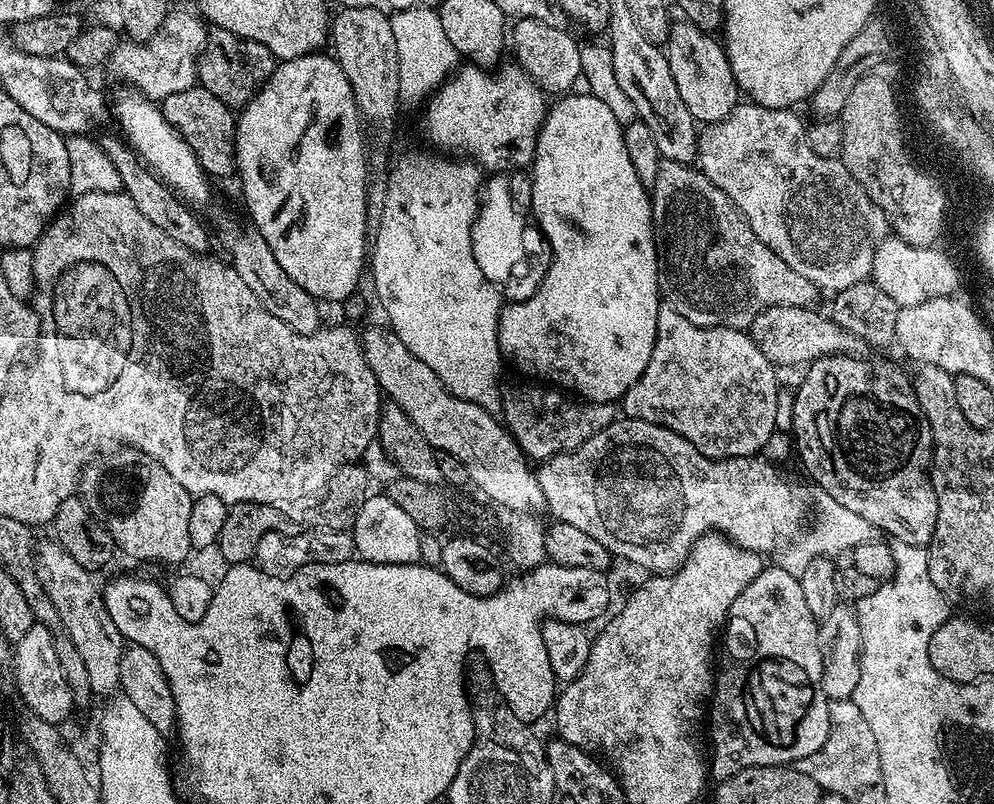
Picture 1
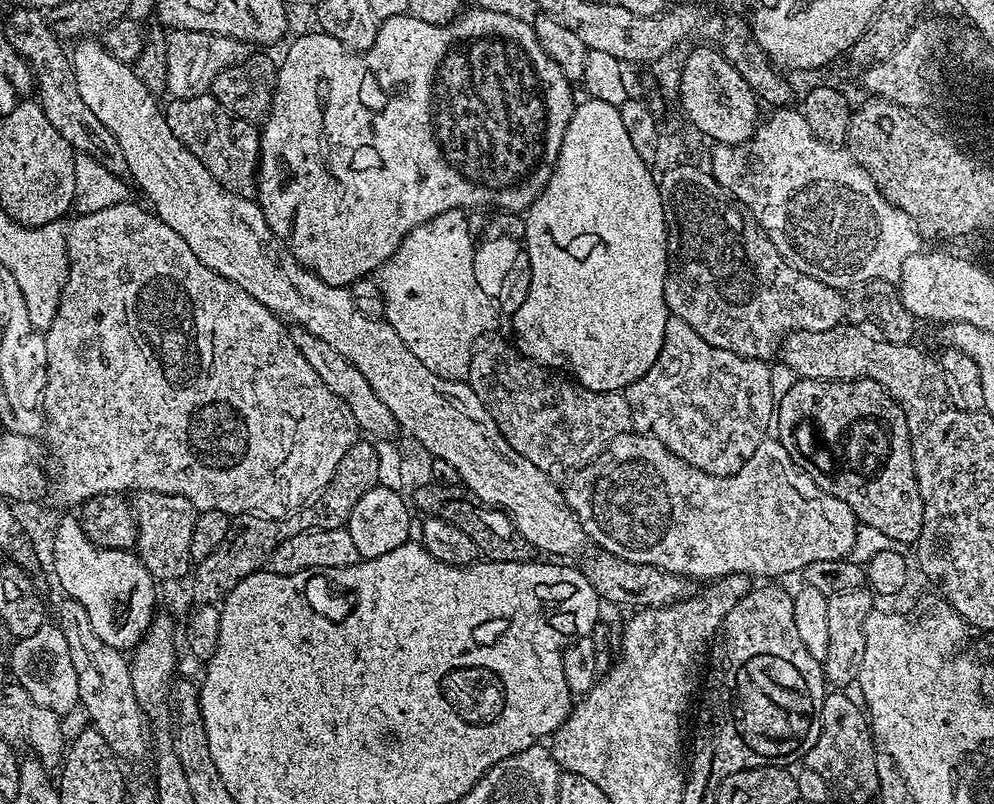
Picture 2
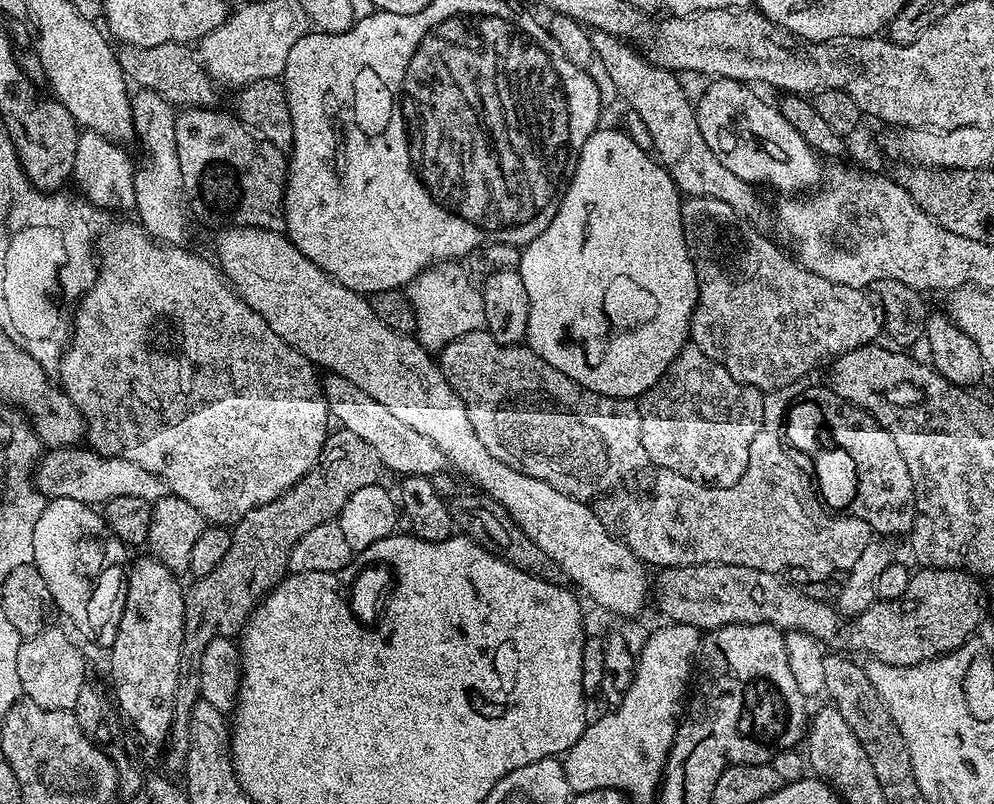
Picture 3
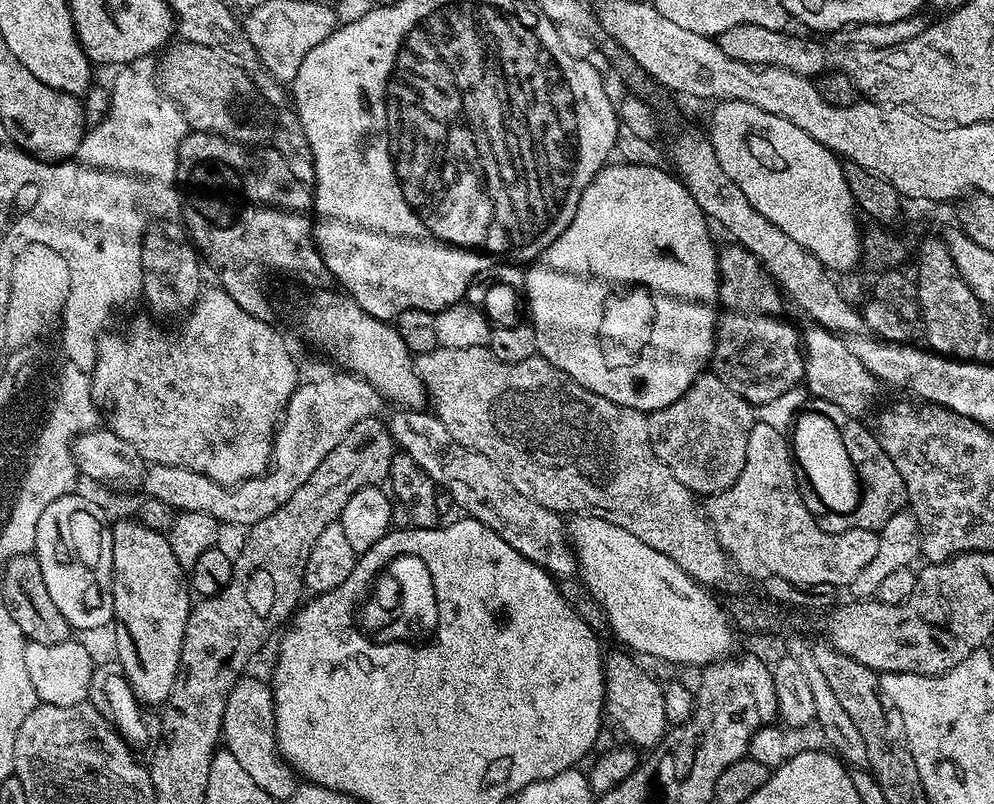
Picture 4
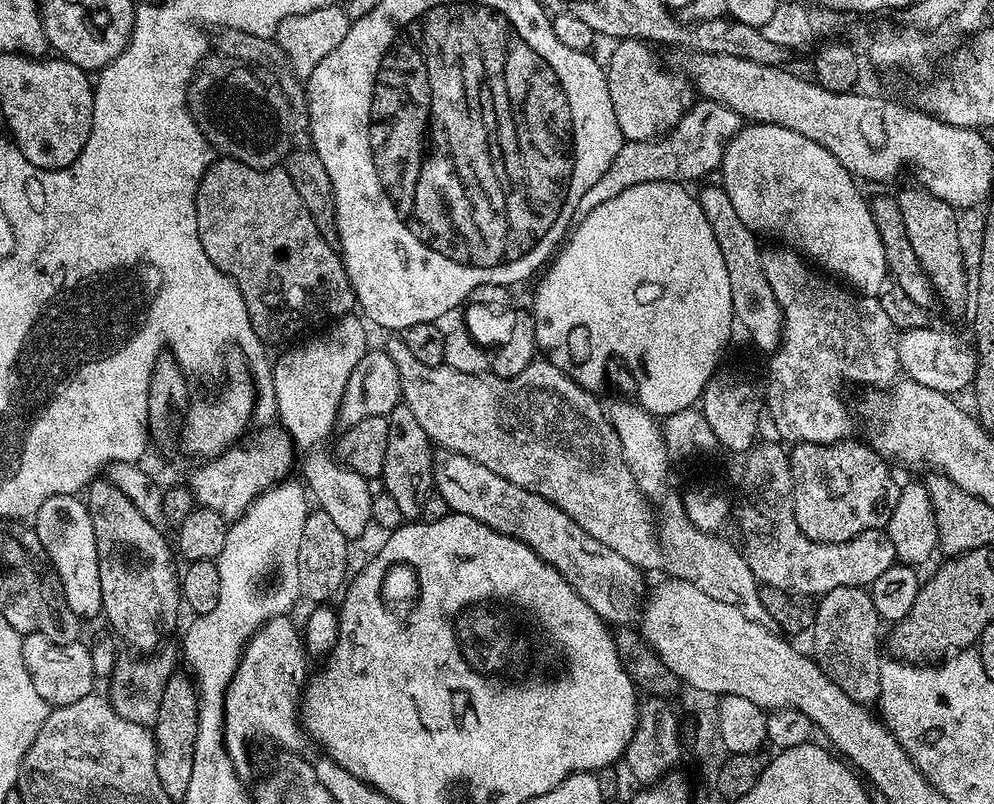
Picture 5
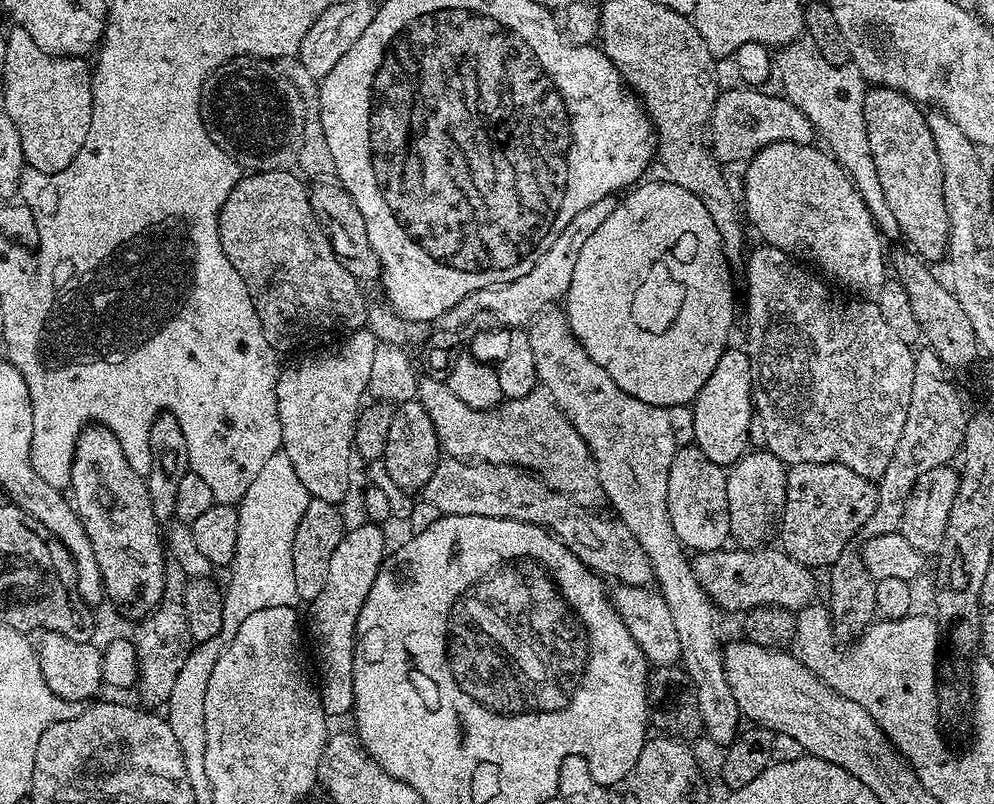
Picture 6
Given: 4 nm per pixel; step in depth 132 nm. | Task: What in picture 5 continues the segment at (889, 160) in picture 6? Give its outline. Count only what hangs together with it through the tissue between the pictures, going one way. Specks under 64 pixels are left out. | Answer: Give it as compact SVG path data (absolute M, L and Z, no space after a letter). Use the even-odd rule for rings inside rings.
M913 186L904 188L896 196L898 206L902 206L902 218L906 222L906 231L914 246L914 254L918 254L918 262L922 262L922 270L926 270L926 278L930 278L932 289L936 291L936 299L945 304L952 312L960 312L964 303L970 300L970 268L964 265L964 244L960 241L960 224L956 221L957 209L951 208L942 198L934 198L924 188Z

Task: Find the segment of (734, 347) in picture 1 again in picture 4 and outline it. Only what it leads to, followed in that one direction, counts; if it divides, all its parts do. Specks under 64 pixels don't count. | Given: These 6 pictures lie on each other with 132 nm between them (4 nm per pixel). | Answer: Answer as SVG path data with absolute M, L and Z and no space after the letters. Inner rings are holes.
M701 374L678 402L648 416L652 449L682 486L700 498L716 496L734 486L742 466L746 466L746 442L750 442L754 423L752 412L753 405L730 390L725 380L715 374Z

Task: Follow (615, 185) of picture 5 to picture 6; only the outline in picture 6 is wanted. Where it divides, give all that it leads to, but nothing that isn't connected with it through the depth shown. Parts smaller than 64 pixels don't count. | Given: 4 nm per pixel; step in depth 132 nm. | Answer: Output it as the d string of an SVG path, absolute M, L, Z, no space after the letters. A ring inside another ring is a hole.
M739 86L727 88L716 97L716 105L710 121L710 147L713 156L721 165L747 162L763 148L774 142L794 142L811 145L814 140L814 129L810 118L798 110L783 95L771 96L762 92L759 87ZM611 195L594 202L592 206L586 206L586 210L578 210L578 214L570 218L566 230L562 230L562 234L554 238L550 250L546 250L546 254L542 254L542 258L538 258L538 262L534 262L534 266L530 266L530 270L526 270L522 278L514 278L510 282L494 282L494 286L482 286L482 290L474 290L474 294L462 298L462 302L444 312L443 327L448 330L463 329L474 314L489 311L497 318L500 326L507 326L509 329L524 328L543 312L559 305L570 290L570 278L574 278L574 266L578 263L578 250L582 250L586 238L593 236L594 230L598 230L598 226L602 226L602 222L610 218L617 203L617 197Z

